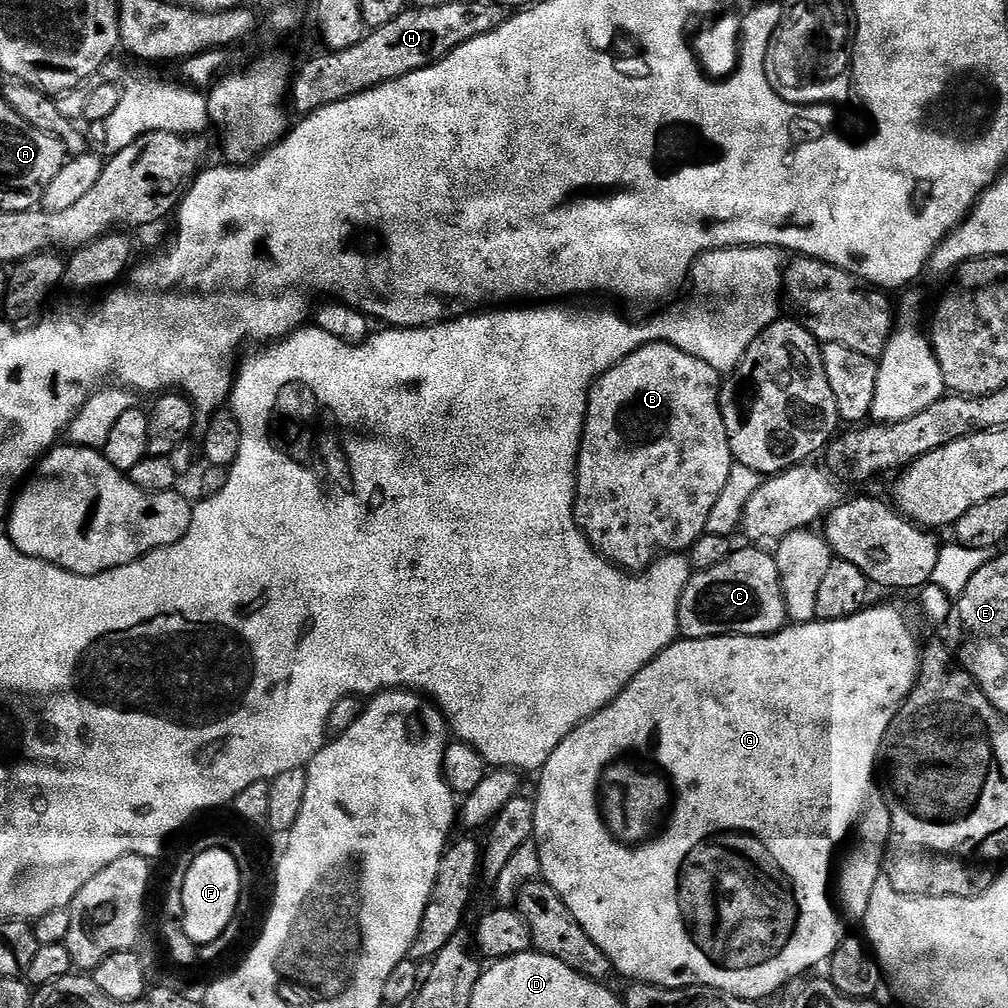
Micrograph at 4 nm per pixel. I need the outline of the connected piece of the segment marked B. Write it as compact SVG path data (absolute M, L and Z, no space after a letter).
M643 344L634 354L618 362L610 371L605 372L588 392L588 417L584 423L584 437L580 443L580 457L576 463L576 525L588 537L592 547L601 552L607 560L624 569L625 572L639 574L662 556L684 554L692 544L707 530L707 519L714 509L715 502L722 495L734 457L726 434L726 422L720 409L720 390L722 376L702 358L694 358L669 344Z

